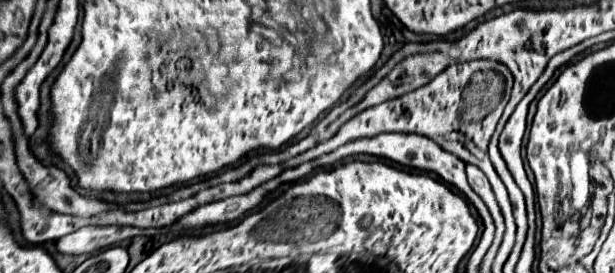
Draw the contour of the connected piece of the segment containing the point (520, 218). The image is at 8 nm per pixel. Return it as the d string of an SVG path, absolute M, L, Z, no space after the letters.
M495 165L495 169L497 169L501 181L503 181L505 187L507 187L507 191L509 191L509 199L513 207L513 217L515 217L515 223L517 223L515 245L517 245L517 247L523 247L523 243L525 243L525 231L527 231L527 215L525 215L524 195L521 189L515 185L513 177L509 175L509 171L507 171L505 167Z

